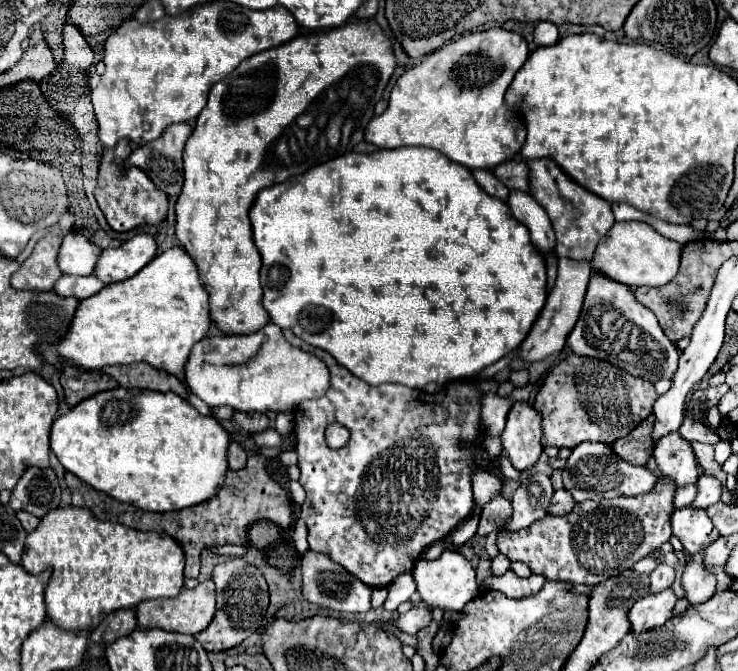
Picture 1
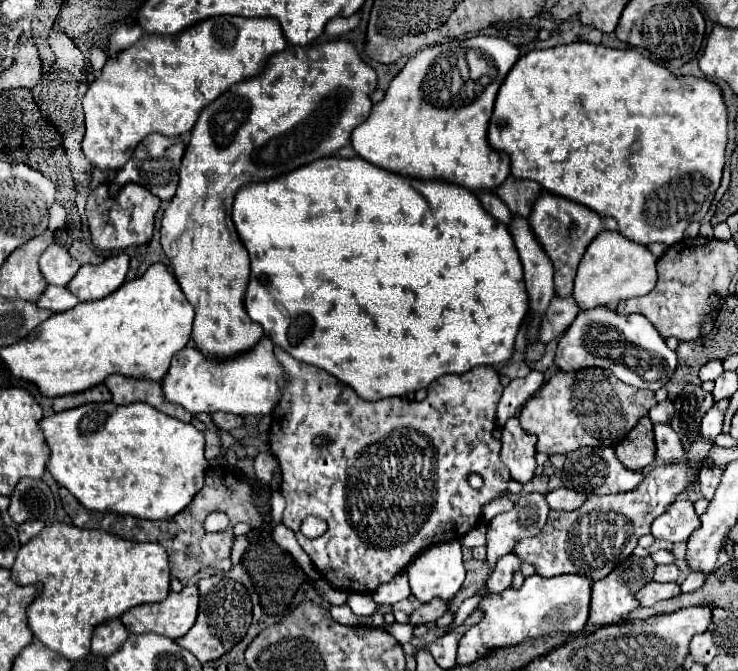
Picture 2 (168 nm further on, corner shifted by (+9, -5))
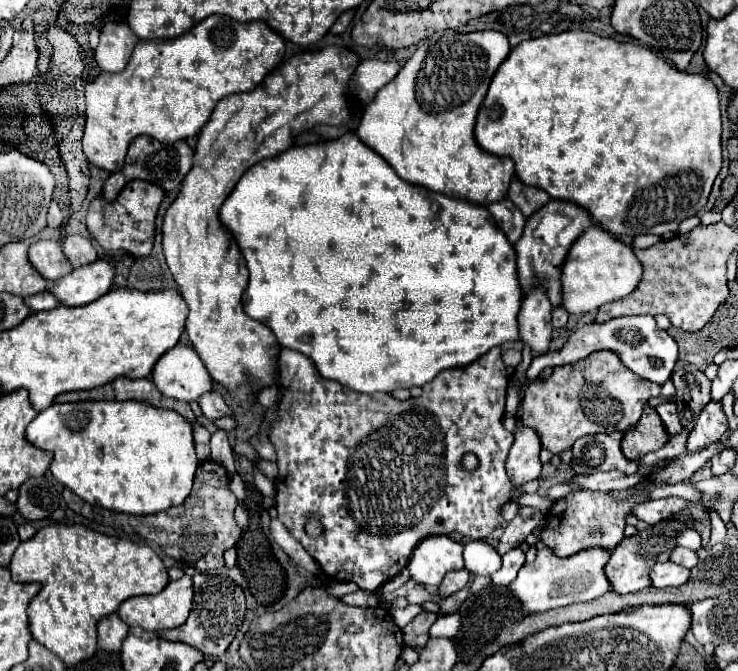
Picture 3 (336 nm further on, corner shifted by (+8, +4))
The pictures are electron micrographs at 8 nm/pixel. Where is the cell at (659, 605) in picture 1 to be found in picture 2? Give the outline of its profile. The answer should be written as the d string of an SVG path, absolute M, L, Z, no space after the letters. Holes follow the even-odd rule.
M651 582L651 584L647 584L647 586L643 586L637 594L635 594L635 600L639 602L639 606L653 606L653 604L657 604L657 602L661 602L661 600L669 600L669 598L675 598L675 596L679 596L679 586L675 584L675 582L671 582L671 584L655 584L655 582Z

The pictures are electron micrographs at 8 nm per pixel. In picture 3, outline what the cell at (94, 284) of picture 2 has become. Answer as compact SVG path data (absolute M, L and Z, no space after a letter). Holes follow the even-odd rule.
M98 259L94 261L94 265L74 269L58 281L50 281L48 291L60 301L60 305L82 307L106 295L112 287L112 277L112 265Z

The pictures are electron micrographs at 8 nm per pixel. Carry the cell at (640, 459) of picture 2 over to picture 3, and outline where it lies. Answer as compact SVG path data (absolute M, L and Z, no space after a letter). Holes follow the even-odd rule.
M646 407L640 421L632 425L622 439L622 453L628 459L640 459L642 455L660 449L670 439L660 415L656 409Z

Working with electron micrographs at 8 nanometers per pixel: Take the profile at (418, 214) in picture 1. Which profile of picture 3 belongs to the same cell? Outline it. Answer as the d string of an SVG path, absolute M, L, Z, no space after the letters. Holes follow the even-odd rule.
M346 133L334 141L290 147L278 157L254 165L246 171L246 175L242 175L238 187L228 195L220 209L220 223L234 237L250 271L248 289L242 295L246 315L268 325L282 347L300 351L312 359L316 371L324 379L340 381L358 393L392 393L400 387L422 387L444 369L470 365L492 347L518 341L520 337L516 315L522 305L522 291L516 277L514 247L506 243L506 235L494 225L490 212L480 205L464 205L464 201L452 201L450 197L442 197L438 193L430 195L426 189L402 181L374 149L362 145L356 133Z

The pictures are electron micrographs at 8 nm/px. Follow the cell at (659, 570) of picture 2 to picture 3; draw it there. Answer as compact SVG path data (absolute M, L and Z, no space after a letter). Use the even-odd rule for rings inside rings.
M676 547L674 553L672 553L672 557L670 557L670 561L678 563L682 567L692 569L698 563L698 553L692 551L692 549L686 549L686 547Z

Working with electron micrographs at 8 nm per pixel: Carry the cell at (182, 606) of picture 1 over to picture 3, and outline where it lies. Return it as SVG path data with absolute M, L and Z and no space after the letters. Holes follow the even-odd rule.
M184 575L178 581L170 581L162 593L140 595L126 599L118 615L130 627L142 627L144 631L162 631L182 625L192 609L192 577Z

